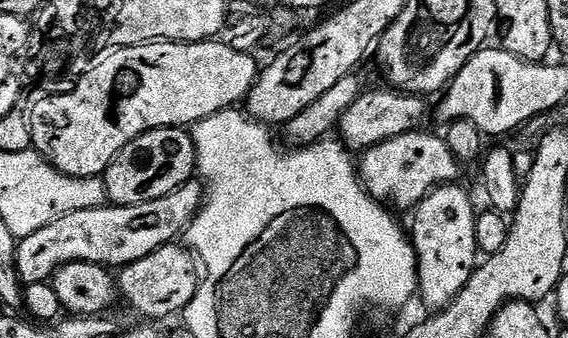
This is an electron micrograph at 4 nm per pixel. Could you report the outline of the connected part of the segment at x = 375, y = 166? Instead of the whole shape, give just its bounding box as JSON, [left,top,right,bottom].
[361,130,461,207]

